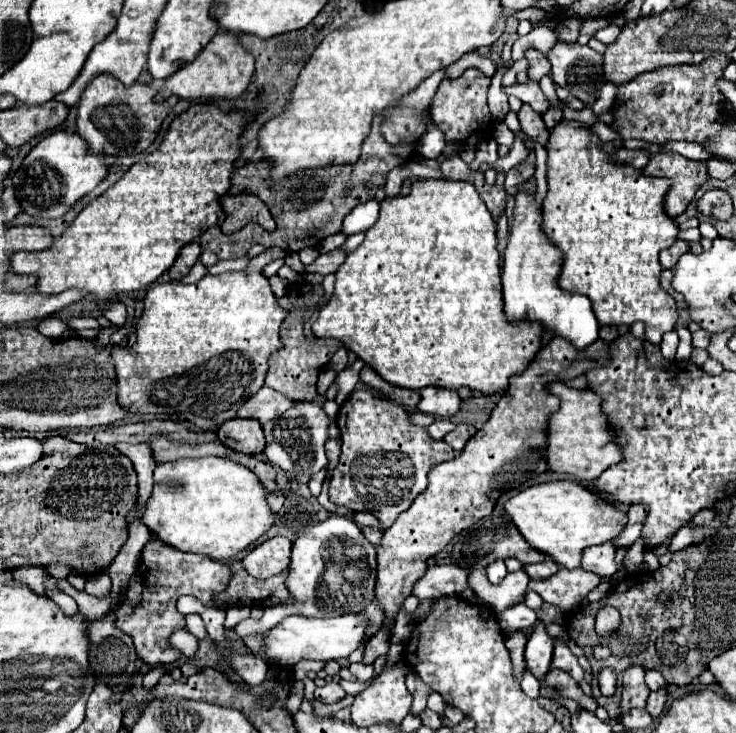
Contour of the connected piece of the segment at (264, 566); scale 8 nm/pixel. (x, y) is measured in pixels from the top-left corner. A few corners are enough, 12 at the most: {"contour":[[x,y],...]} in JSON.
{"contour":[[276,535],[242,559],[252,577],[268,579],[288,567],[292,541]]}

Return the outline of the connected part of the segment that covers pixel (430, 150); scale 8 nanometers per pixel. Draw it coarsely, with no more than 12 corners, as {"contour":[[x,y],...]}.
{"contour":[[434,125],[418,141],[418,151],[430,159],[440,157],[446,145]]}

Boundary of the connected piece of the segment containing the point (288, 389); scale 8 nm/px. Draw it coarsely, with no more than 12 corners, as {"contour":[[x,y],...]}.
{"contour":[[296,283],[270,357],[266,385],[292,401],[314,401],[316,379],[338,341],[302,333],[322,287]]}

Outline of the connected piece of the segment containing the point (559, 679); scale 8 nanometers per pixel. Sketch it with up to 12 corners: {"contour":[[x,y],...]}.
{"contour":[[550,669],[542,683],[560,697],[594,713],[594,697],[586,697],[570,675]]}

